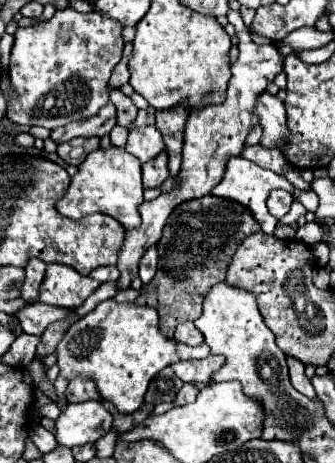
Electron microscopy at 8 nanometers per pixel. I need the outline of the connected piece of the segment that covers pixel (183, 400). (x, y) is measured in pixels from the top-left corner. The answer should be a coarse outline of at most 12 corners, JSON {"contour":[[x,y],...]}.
{"contour":[[185,383],[177,393],[175,405],[195,401],[199,389],[195,383]]}

